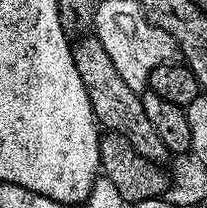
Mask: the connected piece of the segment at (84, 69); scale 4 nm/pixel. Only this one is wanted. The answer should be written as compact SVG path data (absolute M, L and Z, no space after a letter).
M84 35L78 38L74 42L73 52L75 54L75 62L77 63L77 71L81 75L81 83L85 83L85 91L89 95L91 106L95 112L95 119L100 126L112 133L125 135L125 139L129 139L129 143L137 153L145 155L145 159L160 163L166 162L165 159L168 160L169 157L167 148L165 143L161 143L157 131L153 131L153 127L149 124L149 118L145 115L142 96L135 93L133 87L129 87L129 83L125 83L125 79L121 79L121 74L117 72L117 67L113 67L113 59L109 59L109 54L105 51L105 47L101 47L99 38L94 35Z

